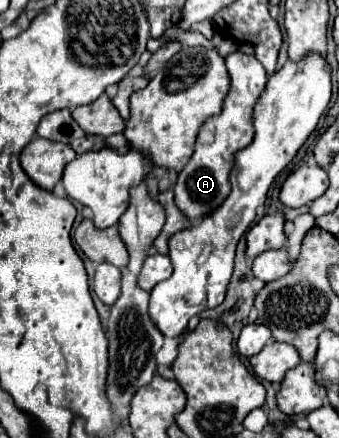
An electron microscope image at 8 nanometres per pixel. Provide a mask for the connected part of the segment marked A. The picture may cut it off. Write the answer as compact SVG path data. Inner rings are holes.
M231 52L225 56L225 64L231 76L231 88L223 102L223 110L219 116L207 118L199 128L195 152L189 164L179 172L179 180L175 186L175 202L191 222L203 218L205 214L209 214L209 210L213 210L227 198L229 172L233 168L235 152L249 146L253 140L253 106L267 82L263 64L251 54Z

